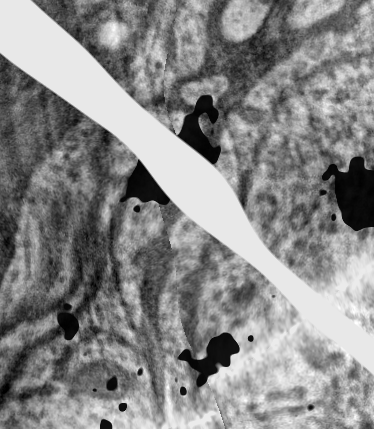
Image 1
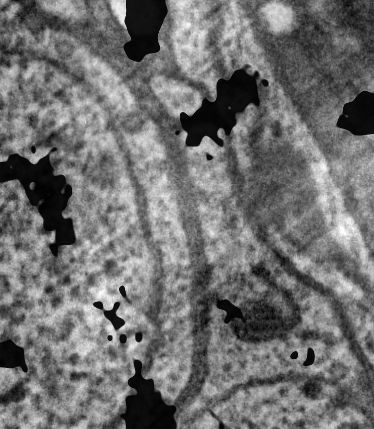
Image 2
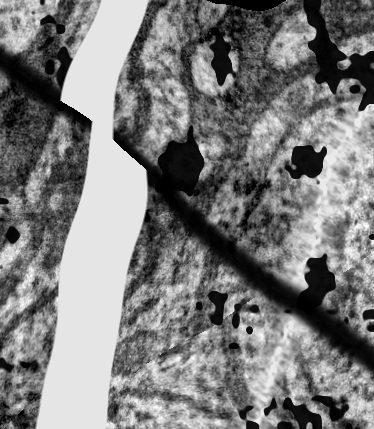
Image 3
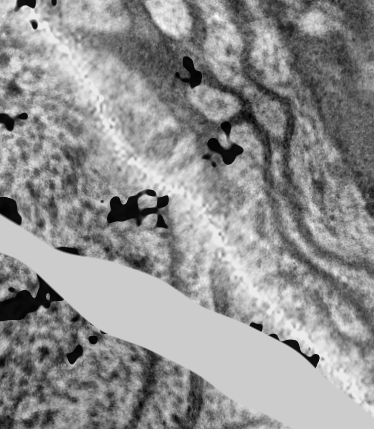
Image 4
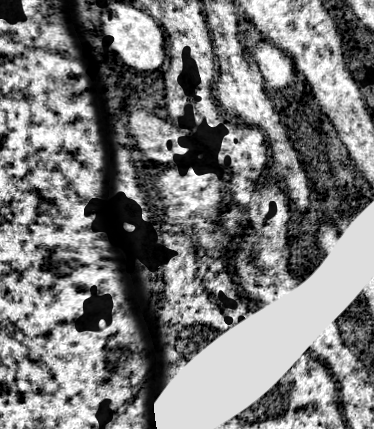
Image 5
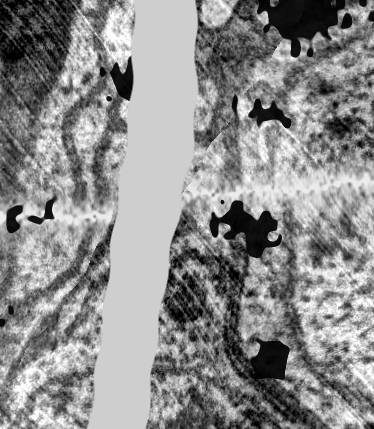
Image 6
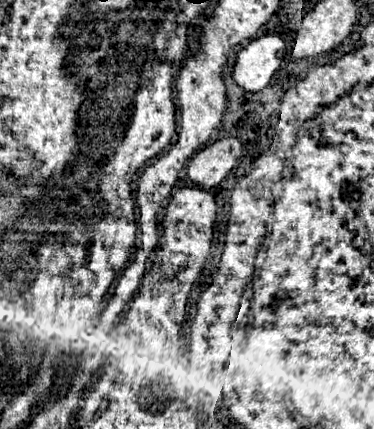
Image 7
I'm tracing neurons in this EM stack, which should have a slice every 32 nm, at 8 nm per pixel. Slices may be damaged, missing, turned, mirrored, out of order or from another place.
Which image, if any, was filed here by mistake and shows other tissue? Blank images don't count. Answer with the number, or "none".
none

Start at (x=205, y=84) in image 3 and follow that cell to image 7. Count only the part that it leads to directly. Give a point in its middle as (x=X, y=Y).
(x=255, y=65)

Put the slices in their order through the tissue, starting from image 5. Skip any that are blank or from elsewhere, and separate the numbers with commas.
5, 3, 2, 1, 4, 6, 7

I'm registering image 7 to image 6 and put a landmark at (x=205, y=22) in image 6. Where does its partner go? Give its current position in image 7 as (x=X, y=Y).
(x=238, y=83)

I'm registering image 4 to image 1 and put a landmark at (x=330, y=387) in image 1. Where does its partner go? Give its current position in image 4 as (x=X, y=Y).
(x=46, y=380)

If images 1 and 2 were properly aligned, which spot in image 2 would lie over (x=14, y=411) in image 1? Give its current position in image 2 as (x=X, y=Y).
(x=337, y=356)

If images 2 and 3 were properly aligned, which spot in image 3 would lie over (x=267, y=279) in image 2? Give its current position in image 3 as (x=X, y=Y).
(x=139, y=313)

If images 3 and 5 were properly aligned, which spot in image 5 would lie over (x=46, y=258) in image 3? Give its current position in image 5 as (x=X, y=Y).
(x=269, y=272)

